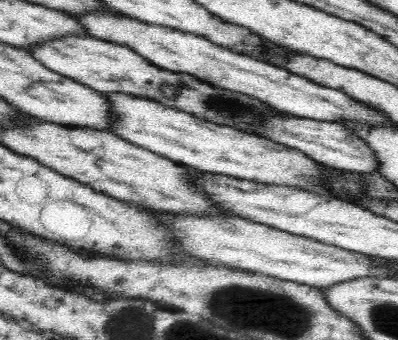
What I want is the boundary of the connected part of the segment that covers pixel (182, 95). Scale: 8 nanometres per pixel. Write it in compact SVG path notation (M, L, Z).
M62 37L28 50L44 67L105 94L125 94L151 100L195 116L204 123L223 125L252 136L263 136L261 122L280 113L260 99L214 86L195 76L152 65L128 46L94 37Z

